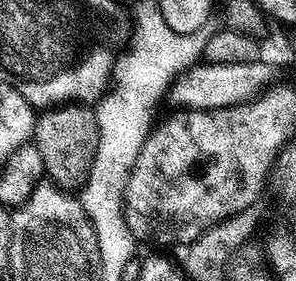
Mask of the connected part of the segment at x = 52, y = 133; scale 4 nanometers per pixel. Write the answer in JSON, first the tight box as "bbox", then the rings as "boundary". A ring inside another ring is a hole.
{"bbox":[32,104,99,191],"boundary":[[[58,104],[53,108],[43,109],[37,115],[32,145],[40,152],[40,160],[44,160],[45,177],[61,190],[81,191],[90,175],[92,160],[99,144],[97,116],[89,105]]]}

